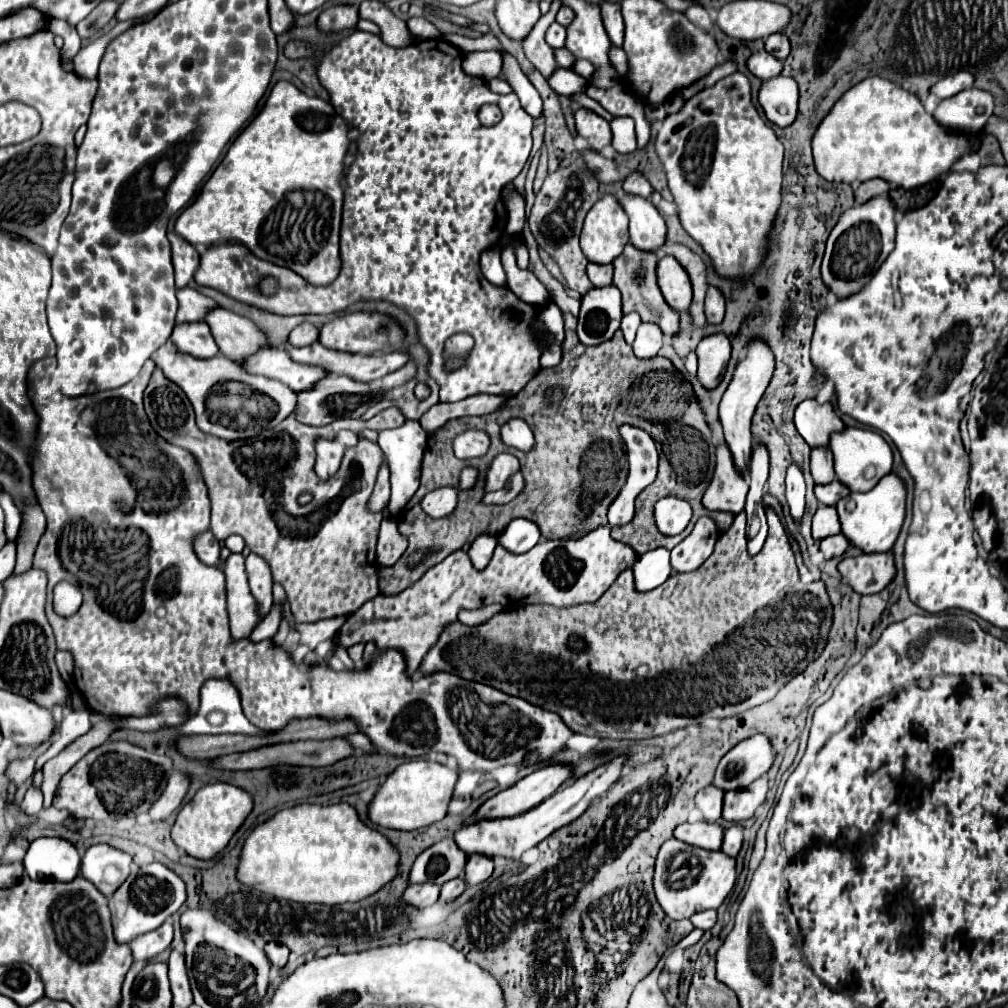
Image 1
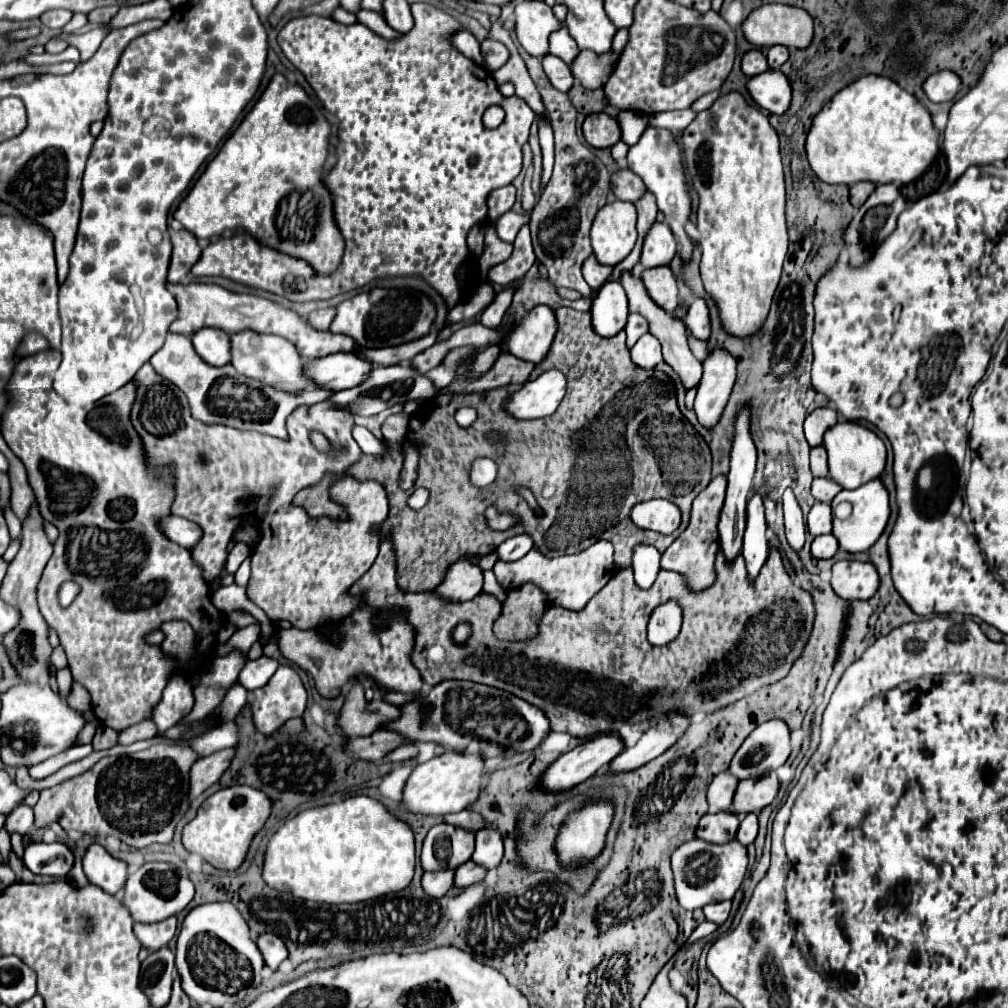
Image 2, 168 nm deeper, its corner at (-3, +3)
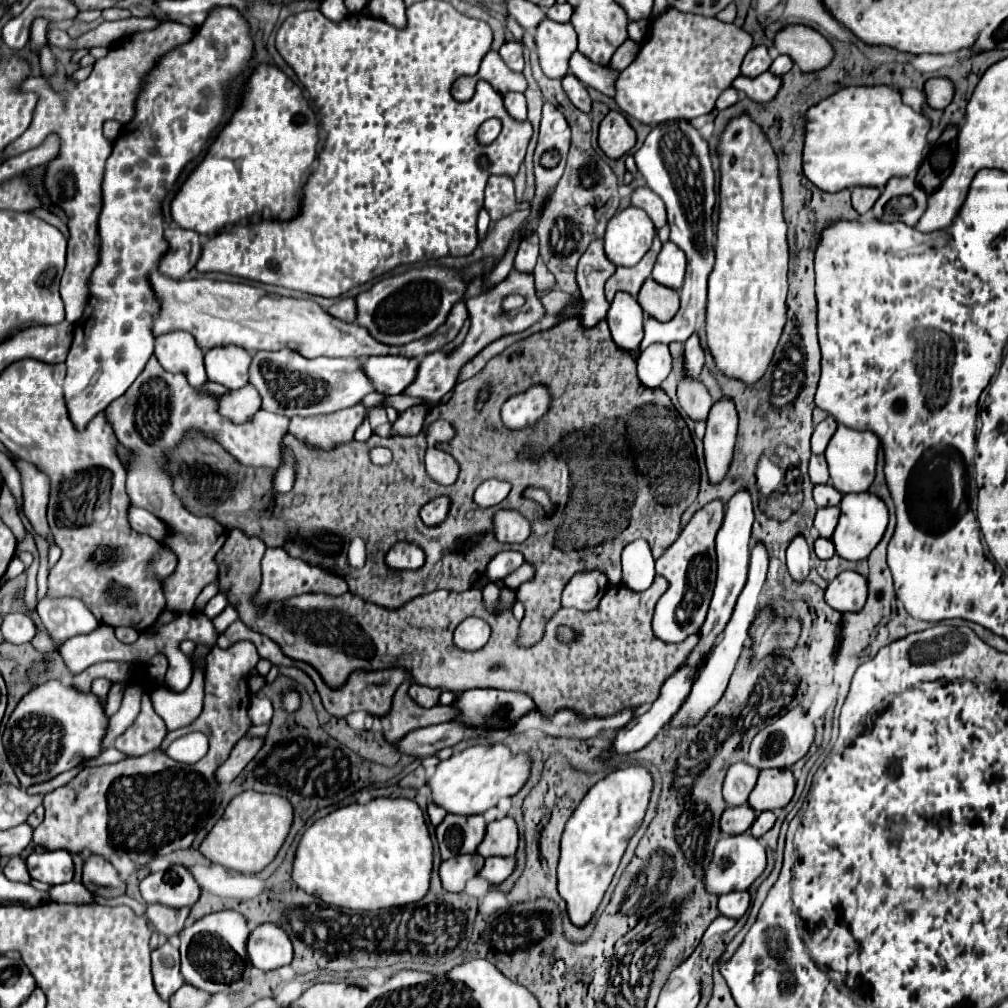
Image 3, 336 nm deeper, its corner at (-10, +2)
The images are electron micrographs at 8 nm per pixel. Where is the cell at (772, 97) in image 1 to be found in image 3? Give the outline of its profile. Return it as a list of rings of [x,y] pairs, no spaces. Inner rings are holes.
[[[763,72],[757,78],[739,76],[739,78],[735,78],[733,88],[745,92],[753,102],[771,102],[771,100],[775,100],[775,96],[781,90],[781,78],[771,72]]]

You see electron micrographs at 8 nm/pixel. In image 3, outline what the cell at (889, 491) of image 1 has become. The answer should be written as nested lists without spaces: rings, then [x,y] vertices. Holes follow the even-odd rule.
[[[859,492],[859,494],[845,494],[839,508],[841,508],[841,518],[839,518],[839,524],[831,536],[837,554],[845,560],[867,558],[871,554],[871,550],[883,538],[883,532],[887,528],[889,510],[887,510],[885,502],[873,492]]]

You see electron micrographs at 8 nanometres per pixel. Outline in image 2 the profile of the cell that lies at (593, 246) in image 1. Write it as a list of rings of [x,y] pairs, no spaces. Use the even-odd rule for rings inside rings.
[[[626,201],[604,205],[592,225],[590,239],[594,255],[604,265],[618,265],[636,243],[636,207]]]

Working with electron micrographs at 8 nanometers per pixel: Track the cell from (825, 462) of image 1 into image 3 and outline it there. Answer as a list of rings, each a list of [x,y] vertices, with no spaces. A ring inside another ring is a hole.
[[[811,456],[811,464],[809,464],[809,476],[813,484],[823,484],[829,482],[829,468],[825,462],[825,456]]]

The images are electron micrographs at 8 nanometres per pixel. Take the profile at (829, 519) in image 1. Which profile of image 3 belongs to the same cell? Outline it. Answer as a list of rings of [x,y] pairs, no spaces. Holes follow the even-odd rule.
[[[831,506],[831,508],[819,508],[817,510],[817,516],[815,516],[815,522],[813,526],[819,530],[819,534],[823,538],[831,538],[833,536],[833,530],[837,526],[837,520],[839,520],[839,508],[837,506]]]

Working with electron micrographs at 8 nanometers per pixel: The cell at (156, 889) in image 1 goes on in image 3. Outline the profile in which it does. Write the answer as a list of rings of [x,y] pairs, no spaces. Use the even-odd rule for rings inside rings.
[[[183,866],[151,872],[141,880],[139,890],[147,906],[161,904],[179,910],[185,906],[193,906],[199,900],[199,886]]]

